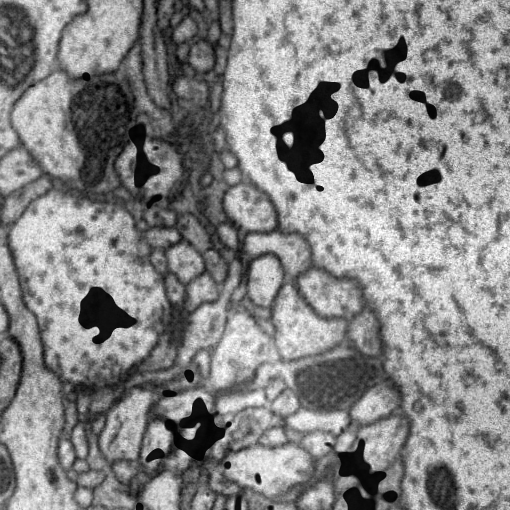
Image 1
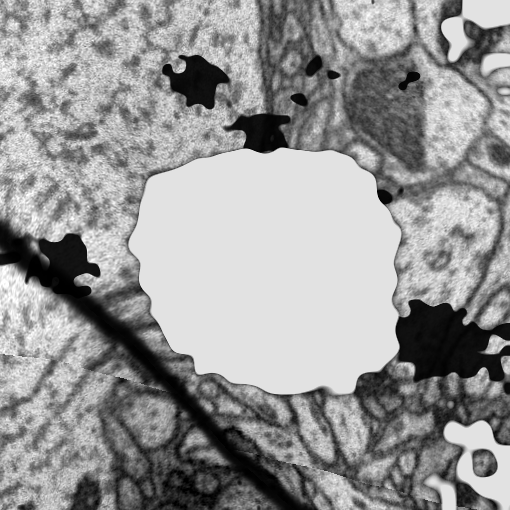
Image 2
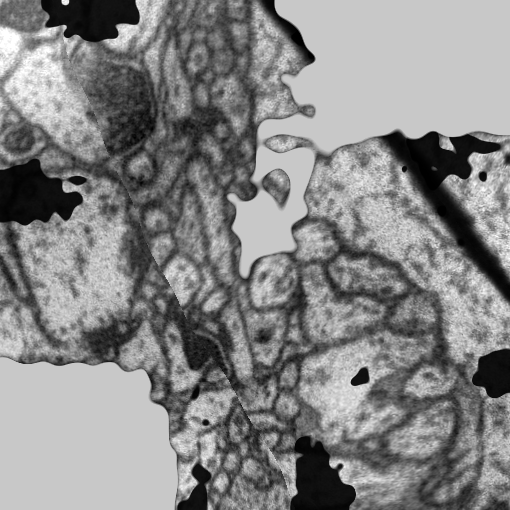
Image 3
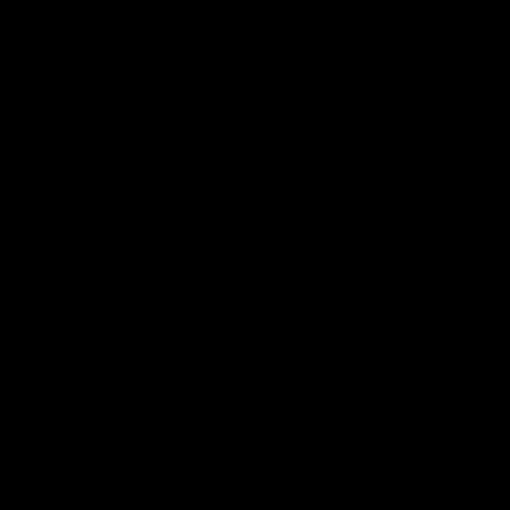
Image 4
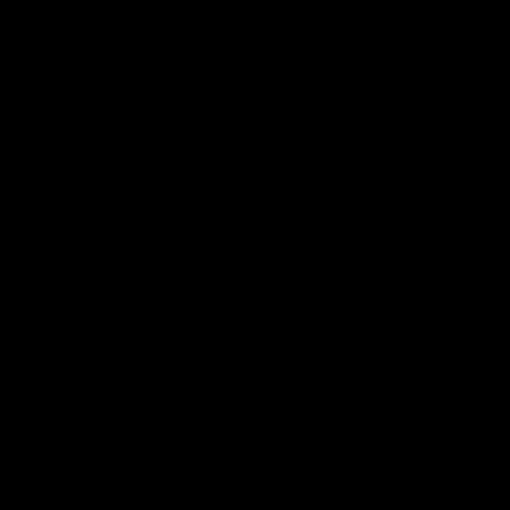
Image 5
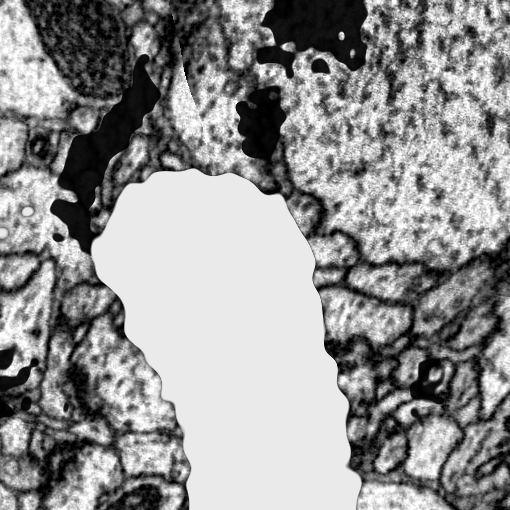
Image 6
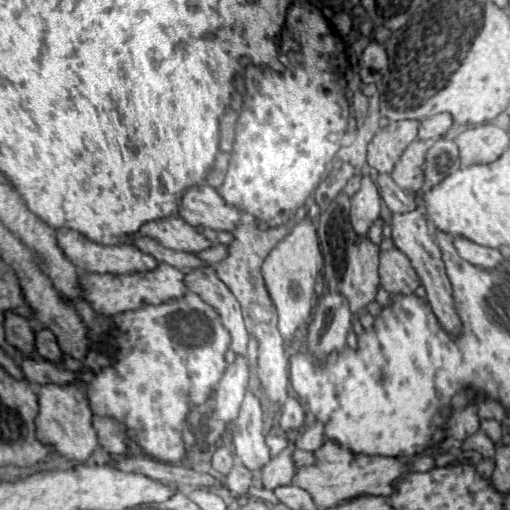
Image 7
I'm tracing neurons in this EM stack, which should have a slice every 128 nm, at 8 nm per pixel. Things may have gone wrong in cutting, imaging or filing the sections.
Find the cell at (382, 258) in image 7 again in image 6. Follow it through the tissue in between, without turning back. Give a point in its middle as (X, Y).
(84, 302)

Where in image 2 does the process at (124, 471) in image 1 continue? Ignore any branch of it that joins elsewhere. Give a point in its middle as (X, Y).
(379, 469)

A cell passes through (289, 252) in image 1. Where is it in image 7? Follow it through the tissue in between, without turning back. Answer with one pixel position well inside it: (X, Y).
(174, 233)

